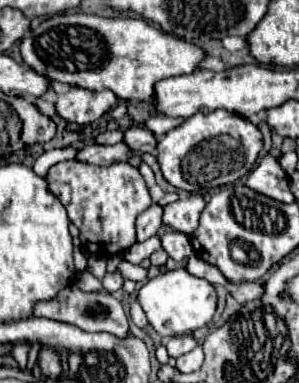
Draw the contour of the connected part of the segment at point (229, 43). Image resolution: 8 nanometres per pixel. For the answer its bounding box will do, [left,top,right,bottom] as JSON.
[223,36,249,52]

